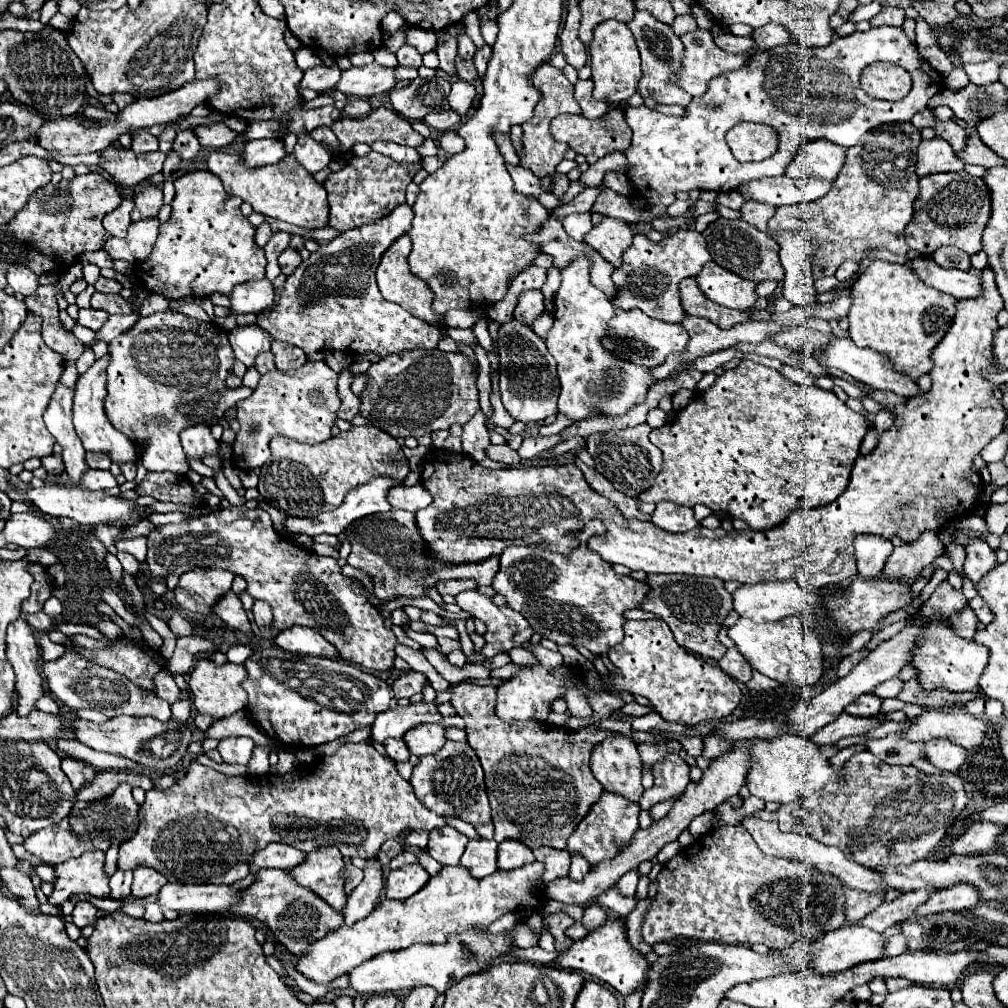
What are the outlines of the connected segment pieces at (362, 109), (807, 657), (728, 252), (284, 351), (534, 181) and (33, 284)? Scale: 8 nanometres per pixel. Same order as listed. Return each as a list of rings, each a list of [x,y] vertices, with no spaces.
[[[349,99],[343,109],[343,113],[347,117],[365,117],[369,111],[371,111],[371,105],[363,99]]]
[[[791,615],[775,623],[755,623],[749,619],[739,619],[727,631],[727,635],[733,639],[739,653],[747,659],[753,671],[759,671],[787,687],[813,687],[821,679],[823,653],[817,633],[807,631],[803,619],[803,615]]]
[[[717,219],[703,231],[703,237],[709,241],[707,249],[713,257],[713,261],[717,265],[721,265],[723,269],[727,269],[743,279],[755,281],[755,283],[769,281],[769,279],[783,281],[783,267],[781,267],[779,255],[777,255],[779,245],[767,233],[757,231],[753,225],[743,223],[739,219]]]
[[[275,341],[271,345],[271,351],[275,353],[275,365],[281,371],[289,371],[289,369],[299,369],[305,363],[305,353],[299,347],[293,345],[285,345],[283,341]]]
[[[507,163],[507,171],[515,183],[515,191],[521,195],[541,195],[543,189],[539,185],[539,177],[535,177],[529,169],[523,169],[521,165],[509,165]]]
[[[11,265],[7,271],[7,281],[15,293],[21,293],[25,297],[35,293],[35,289],[39,287],[39,277],[35,273],[31,273],[27,267]]]

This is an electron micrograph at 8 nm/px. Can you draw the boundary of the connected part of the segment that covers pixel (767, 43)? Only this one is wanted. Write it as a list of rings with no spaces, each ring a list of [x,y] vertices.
[[[765,25],[765,27],[759,27],[753,31],[753,39],[755,43],[759,45],[759,49],[767,51],[771,47],[777,47],[777,45],[787,45],[787,43],[799,43],[791,37],[791,33],[787,33],[787,29],[783,29],[781,25]]]

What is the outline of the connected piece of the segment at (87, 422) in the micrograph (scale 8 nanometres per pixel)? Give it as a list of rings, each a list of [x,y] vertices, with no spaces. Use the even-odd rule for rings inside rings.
[[[105,355],[99,361],[95,361],[89,367],[89,371],[79,377],[77,387],[75,387],[75,397],[73,397],[73,425],[75,425],[75,431],[77,431],[77,435],[83,441],[83,447],[87,451],[109,453],[113,461],[123,465],[127,461],[137,461],[137,453],[135,453],[135,443],[127,435],[119,433],[111,425],[111,421],[107,421],[105,409],[103,409],[103,399],[105,399],[105,367],[107,367],[107,363],[109,363],[109,355]]]

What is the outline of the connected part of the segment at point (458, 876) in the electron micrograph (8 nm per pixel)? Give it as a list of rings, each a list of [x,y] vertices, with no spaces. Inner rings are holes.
[[[531,863],[515,871],[495,871],[485,879],[475,879],[465,867],[443,867],[437,877],[405,901],[385,899],[377,909],[355,925],[343,925],[327,937],[315,941],[297,961],[297,971],[315,983],[331,983],[333,979],[349,973],[355,965],[377,957],[383,951],[397,951],[415,943],[443,943],[453,933],[479,933],[487,931],[495,919],[509,911],[535,911],[539,905],[539,877],[543,875],[541,863]]]

